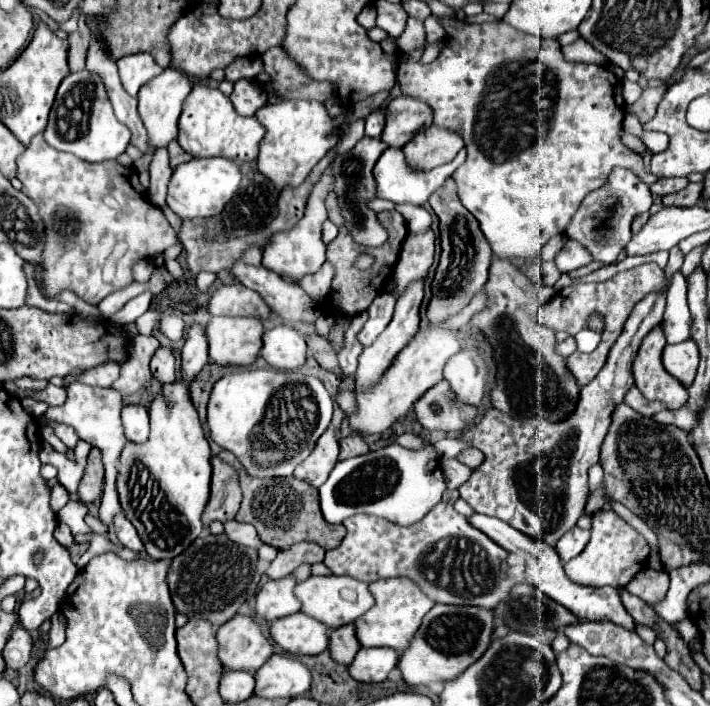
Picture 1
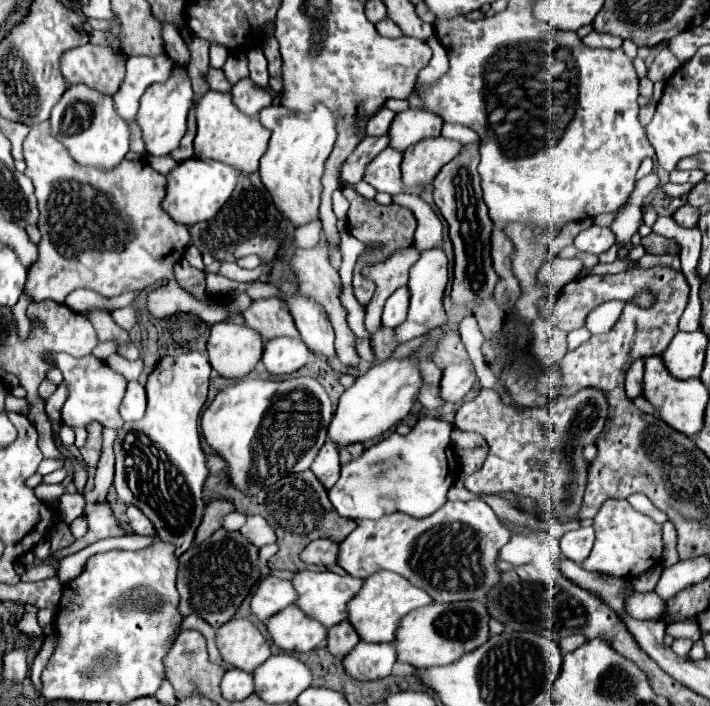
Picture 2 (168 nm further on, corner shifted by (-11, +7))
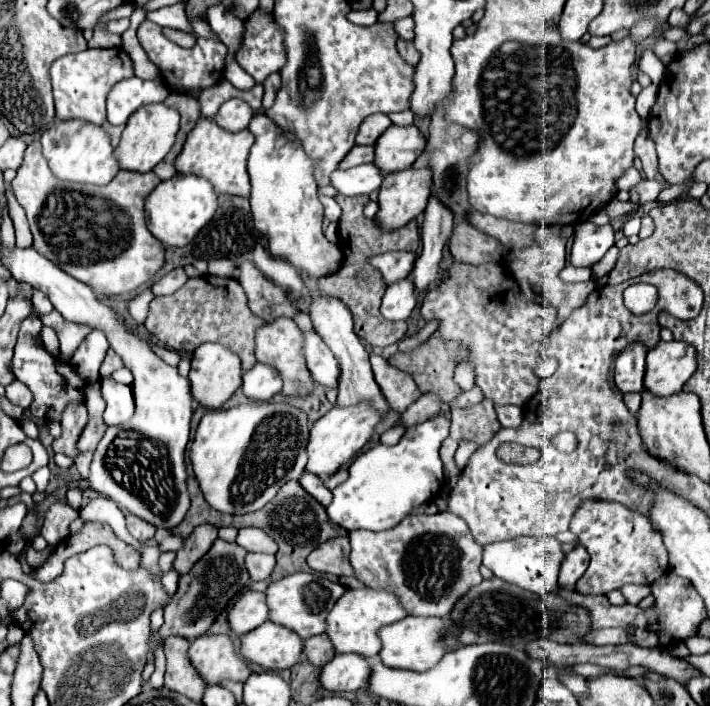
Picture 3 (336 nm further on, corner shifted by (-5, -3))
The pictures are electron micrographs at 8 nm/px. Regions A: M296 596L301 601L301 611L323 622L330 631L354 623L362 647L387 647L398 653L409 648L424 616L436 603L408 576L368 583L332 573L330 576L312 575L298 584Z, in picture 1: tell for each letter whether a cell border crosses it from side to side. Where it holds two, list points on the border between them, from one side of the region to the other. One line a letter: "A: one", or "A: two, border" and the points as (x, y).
A: two, border (369, 583), (368, 589), (374, 597), (374, 604), (353, 622)

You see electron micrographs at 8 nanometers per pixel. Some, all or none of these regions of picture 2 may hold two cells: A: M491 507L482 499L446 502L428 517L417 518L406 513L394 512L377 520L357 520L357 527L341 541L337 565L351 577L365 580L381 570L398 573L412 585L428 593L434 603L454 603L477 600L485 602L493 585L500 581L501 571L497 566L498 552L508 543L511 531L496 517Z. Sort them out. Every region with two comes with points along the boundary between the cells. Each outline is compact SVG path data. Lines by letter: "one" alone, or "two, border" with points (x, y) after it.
A: one

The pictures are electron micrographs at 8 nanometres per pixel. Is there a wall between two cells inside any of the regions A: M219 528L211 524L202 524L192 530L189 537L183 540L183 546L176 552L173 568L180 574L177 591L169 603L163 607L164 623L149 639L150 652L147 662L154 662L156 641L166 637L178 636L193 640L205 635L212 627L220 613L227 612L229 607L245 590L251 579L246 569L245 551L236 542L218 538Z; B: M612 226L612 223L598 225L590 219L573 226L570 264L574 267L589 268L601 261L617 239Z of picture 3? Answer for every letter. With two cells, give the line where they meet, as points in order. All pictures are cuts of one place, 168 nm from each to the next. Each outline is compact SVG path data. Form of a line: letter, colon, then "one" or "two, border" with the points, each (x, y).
A: two, border (217, 537), (202, 556), (186, 572), (180, 575)
B: one

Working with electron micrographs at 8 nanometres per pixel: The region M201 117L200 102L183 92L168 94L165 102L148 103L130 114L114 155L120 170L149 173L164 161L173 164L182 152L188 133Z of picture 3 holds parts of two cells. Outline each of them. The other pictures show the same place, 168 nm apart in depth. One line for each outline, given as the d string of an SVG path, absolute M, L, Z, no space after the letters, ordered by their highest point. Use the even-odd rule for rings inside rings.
M183 92L168 94L165 104L179 111L181 118L176 142L174 142L170 153L163 159L165 163L173 164L176 157L182 152L188 133L192 131L198 119L200 119L201 109L200 102L196 98L189 97L189 95Z
M165 102L148 103L130 114L125 123L119 145L115 147L114 155L118 160L120 170L149 173L161 163L170 153L180 126L179 111L167 106Z

